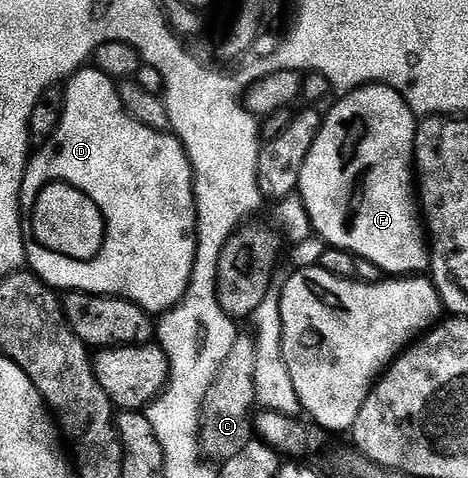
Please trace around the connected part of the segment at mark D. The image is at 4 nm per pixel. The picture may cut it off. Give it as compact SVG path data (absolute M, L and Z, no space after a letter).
M85 66L68 77L64 88L64 113L56 133L35 149L24 172L20 191L20 218L24 222L24 254L26 264L49 288L70 292L92 292L95 296L120 296L134 302L153 314L169 312L186 294L194 274L196 241L196 183L192 177L192 163L184 149L184 143L171 131L151 129L124 111L119 97L117 81L102 74L95 66Z

